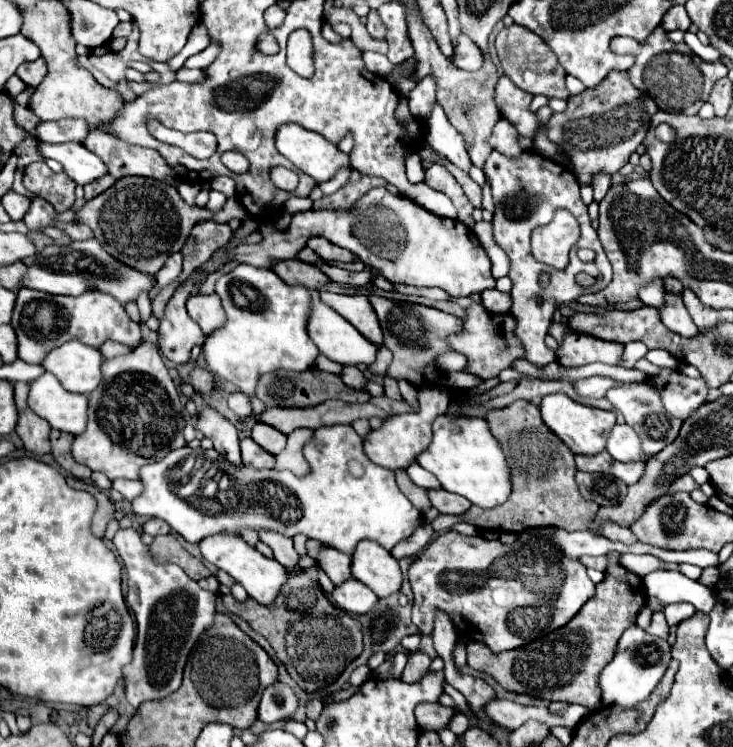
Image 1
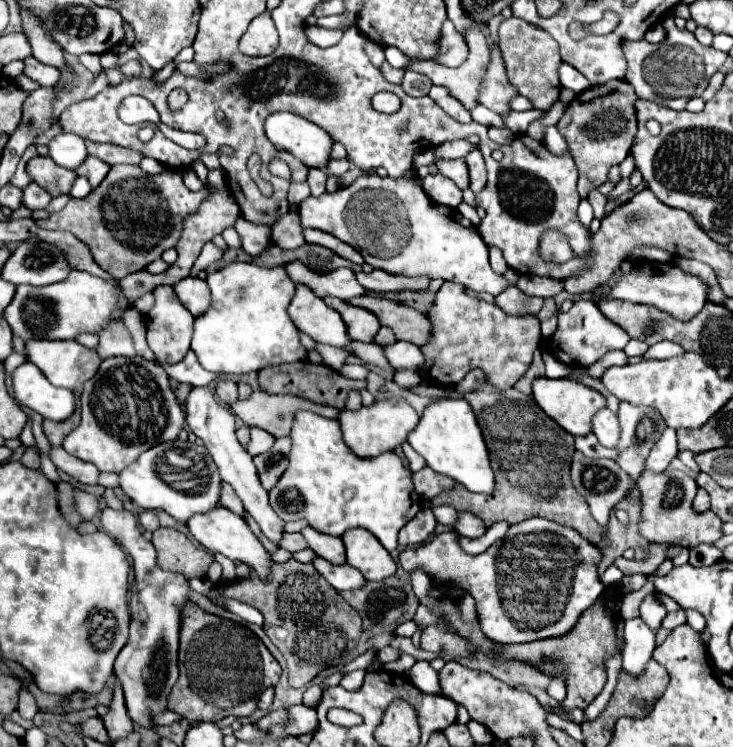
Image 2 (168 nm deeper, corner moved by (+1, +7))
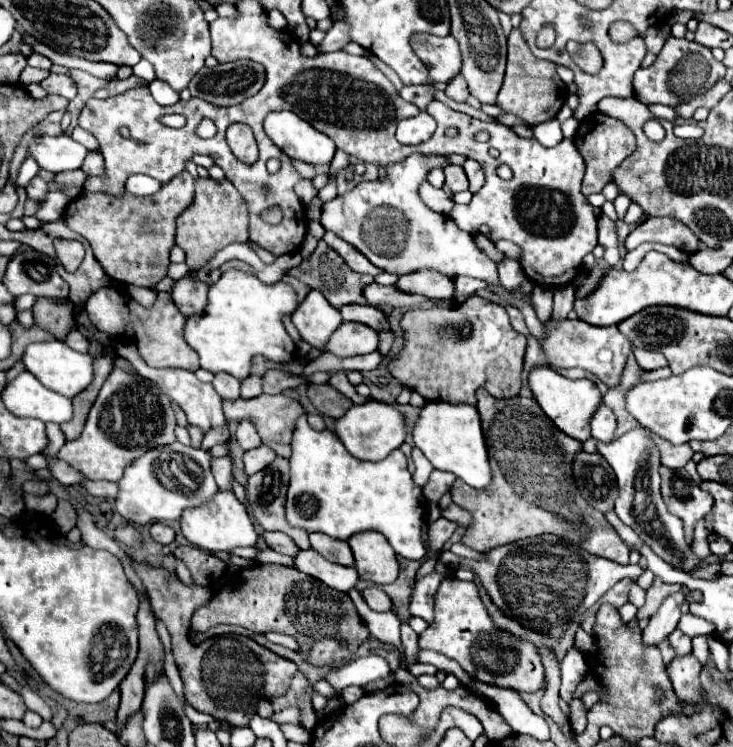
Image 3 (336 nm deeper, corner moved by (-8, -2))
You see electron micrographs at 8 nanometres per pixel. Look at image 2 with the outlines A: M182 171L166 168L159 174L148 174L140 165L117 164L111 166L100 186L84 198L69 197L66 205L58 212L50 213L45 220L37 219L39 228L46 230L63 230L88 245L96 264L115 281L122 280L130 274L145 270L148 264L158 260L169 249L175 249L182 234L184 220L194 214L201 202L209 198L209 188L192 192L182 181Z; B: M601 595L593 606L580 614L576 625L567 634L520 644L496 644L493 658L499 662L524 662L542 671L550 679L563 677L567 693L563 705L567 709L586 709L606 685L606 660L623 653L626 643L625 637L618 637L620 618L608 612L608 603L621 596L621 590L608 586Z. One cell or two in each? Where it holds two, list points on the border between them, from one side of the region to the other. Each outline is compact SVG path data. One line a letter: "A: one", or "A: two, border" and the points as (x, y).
A: one
B: one

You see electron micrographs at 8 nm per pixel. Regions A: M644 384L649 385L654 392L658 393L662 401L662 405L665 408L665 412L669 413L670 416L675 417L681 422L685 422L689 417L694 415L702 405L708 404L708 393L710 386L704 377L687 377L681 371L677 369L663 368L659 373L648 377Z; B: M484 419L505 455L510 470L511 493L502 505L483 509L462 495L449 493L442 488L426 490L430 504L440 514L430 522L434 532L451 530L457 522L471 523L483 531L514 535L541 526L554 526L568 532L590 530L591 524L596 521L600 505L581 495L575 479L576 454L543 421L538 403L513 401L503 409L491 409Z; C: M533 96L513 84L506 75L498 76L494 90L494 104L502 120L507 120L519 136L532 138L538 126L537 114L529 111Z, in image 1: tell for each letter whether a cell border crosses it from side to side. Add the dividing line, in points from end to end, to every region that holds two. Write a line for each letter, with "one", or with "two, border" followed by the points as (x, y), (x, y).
A: one
B: two, border (472, 504), (460, 514), (440, 514)
C: one

